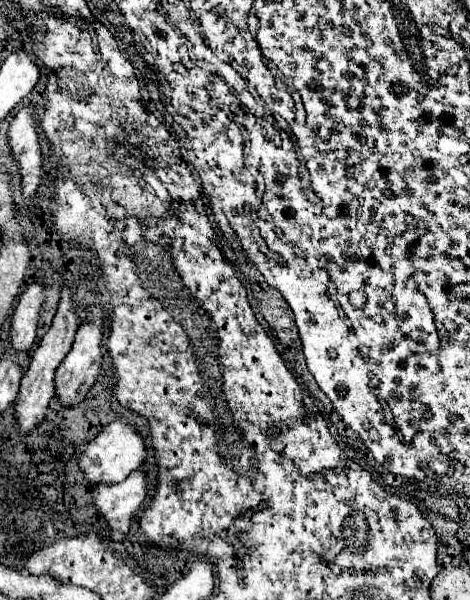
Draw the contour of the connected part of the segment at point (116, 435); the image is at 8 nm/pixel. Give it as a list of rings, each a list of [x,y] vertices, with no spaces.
[[[117,419],[109,423],[85,449],[85,453],[79,457],[79,467],[85,473],[85,479],[91,483],[117,483],[123,481],[131,471],[141,467],[147,459],[147,447],[141,437],[141,433],[135,429],[135,425],[127,423],[125,419]]]

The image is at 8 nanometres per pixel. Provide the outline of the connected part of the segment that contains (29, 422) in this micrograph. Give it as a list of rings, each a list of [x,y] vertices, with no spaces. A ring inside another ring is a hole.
[[[65,285],[63,291],[61,291],[59,309],[57,309],[57,313],[53,317],[53,325],[45,333],[45,337],[41,339],[37,351],[31,357],[31,365],[25,371],[23,379],[21,379],[21,391],[19,391],[17,401],[15,401],[15,417],[17,417],[17,423],[21,427],[21,433],[31,431],[45,417],[47,405],[49,405],[51,397],[55,395],[55,381],[53,381],[55,371],[61,365],[61,361],[65,359],[65,355],[69,353],[79,325],[81,325],[81,317],[79,317],[79,311],[73,309],[73,289],[69,285]]]

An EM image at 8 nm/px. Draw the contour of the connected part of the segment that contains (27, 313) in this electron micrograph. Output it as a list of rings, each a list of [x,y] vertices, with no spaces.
[[[33,283],[23,291],[19,305],[13,313],[13,323],[11,323],[11,333],[9,333],[11,349],[27,351],[33,345],[43,303],[45,303],[45,287],[43,285]]]

